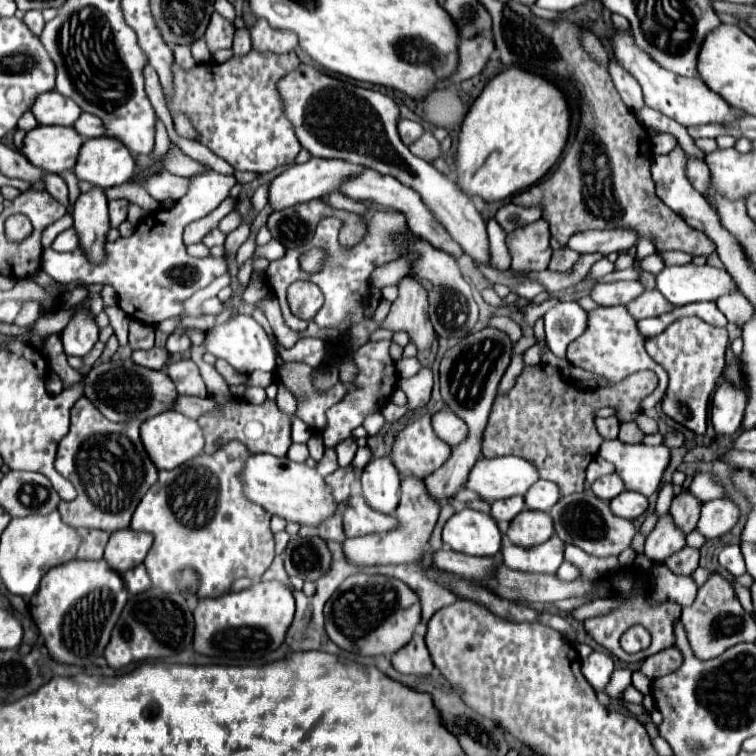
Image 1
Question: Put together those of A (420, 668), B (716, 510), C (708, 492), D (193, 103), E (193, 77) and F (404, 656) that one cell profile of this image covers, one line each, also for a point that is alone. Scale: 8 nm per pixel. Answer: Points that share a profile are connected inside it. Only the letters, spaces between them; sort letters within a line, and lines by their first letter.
A F
B
C
D E

